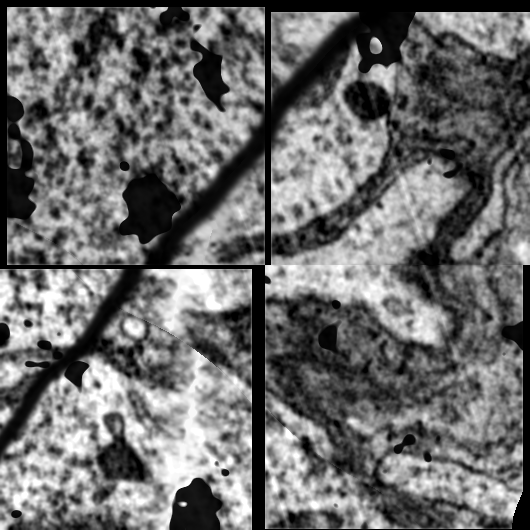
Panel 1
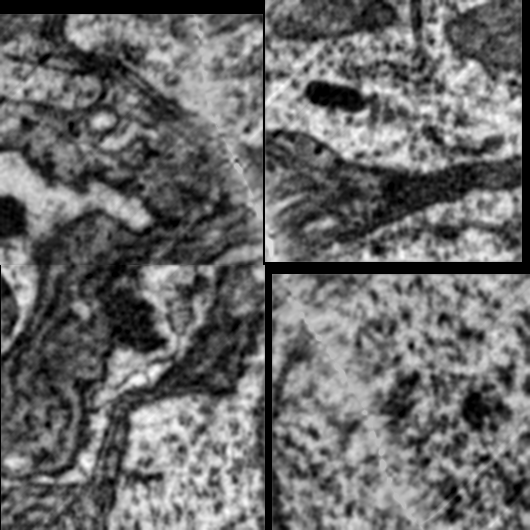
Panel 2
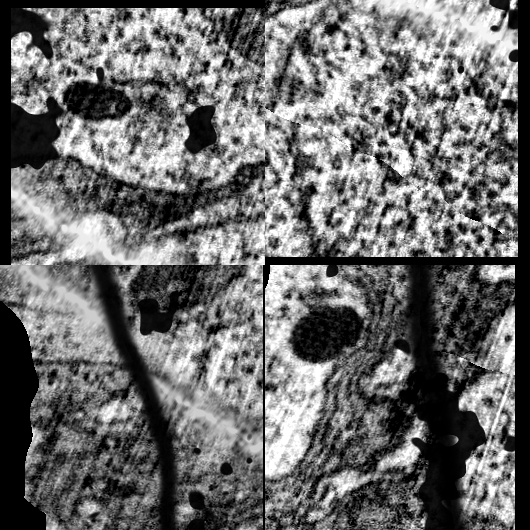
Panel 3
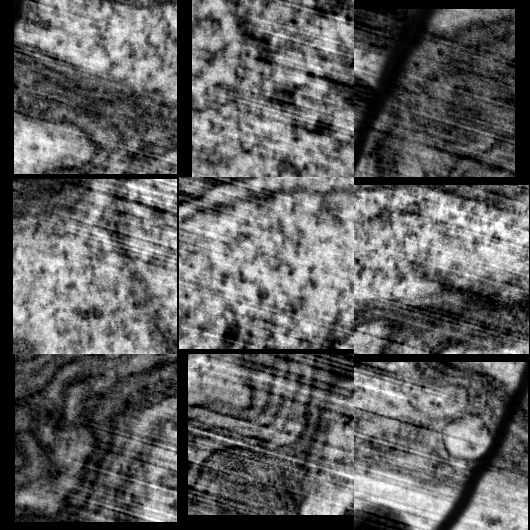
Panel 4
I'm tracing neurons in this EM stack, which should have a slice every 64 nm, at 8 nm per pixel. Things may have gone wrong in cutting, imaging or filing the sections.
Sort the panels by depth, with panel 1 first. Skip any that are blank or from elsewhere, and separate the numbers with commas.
1, 3, 2, 4

